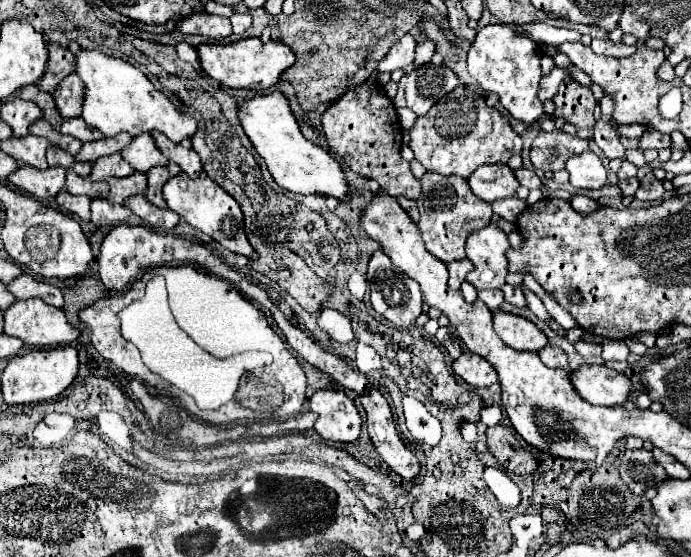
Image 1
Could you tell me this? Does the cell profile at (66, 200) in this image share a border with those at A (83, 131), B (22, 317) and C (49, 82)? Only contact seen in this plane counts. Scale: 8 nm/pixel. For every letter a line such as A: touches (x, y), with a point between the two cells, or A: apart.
A: apart
B: apart
C: apart

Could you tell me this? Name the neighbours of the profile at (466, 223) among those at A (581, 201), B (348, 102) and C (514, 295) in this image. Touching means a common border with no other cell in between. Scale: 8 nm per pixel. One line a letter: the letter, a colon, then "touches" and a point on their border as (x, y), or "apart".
A: apart
B: touches (420, 190)
C: apart

